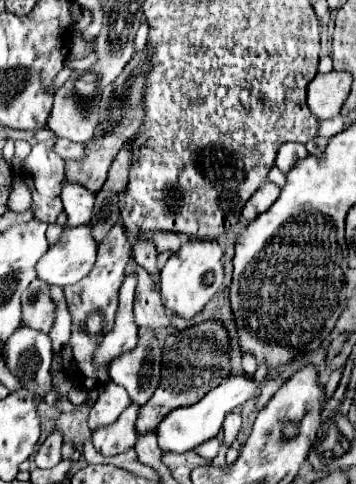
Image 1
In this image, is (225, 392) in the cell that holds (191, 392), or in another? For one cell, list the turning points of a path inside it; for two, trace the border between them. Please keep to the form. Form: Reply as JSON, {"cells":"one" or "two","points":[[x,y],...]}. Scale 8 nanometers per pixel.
{"cells":"two","points":[[156,431],[159,422],[162,422],[169,412],[175,411],[177,408],[196,404],[205,394],[217,388],[227,376],[230,376],[230,373]]}

